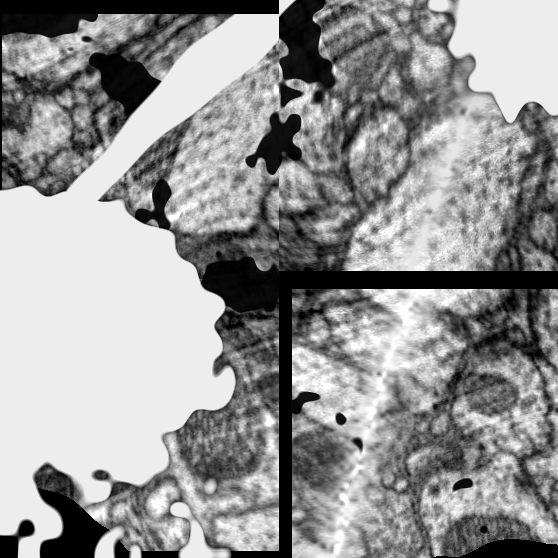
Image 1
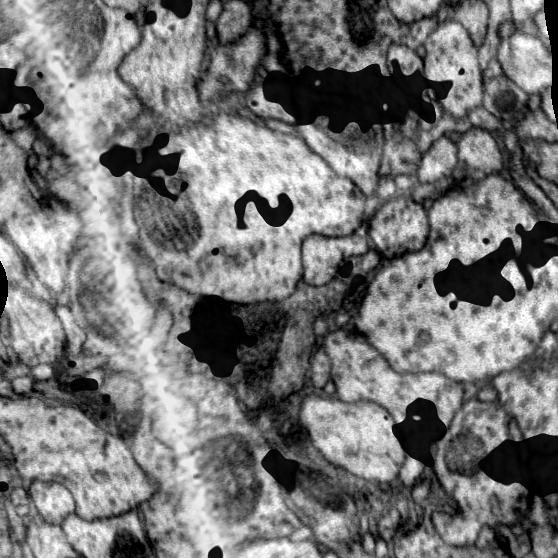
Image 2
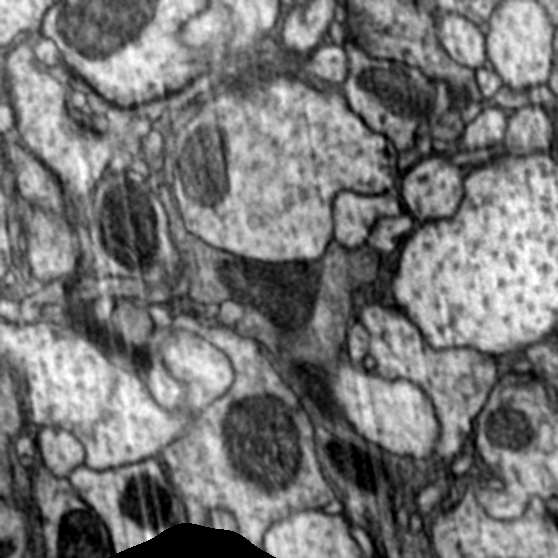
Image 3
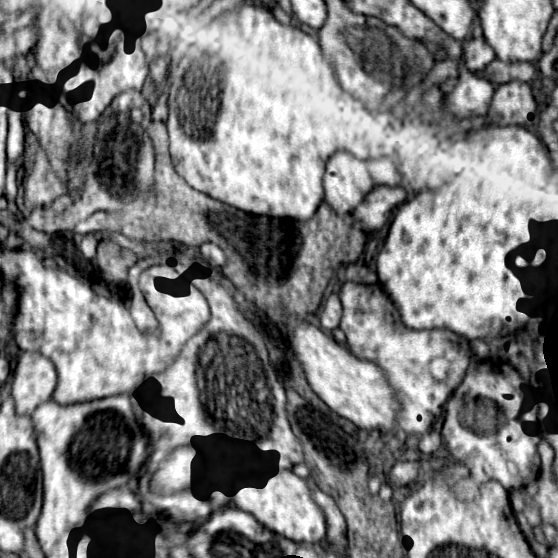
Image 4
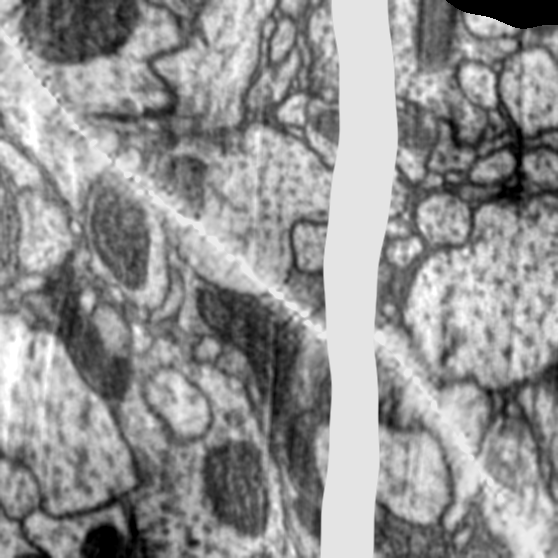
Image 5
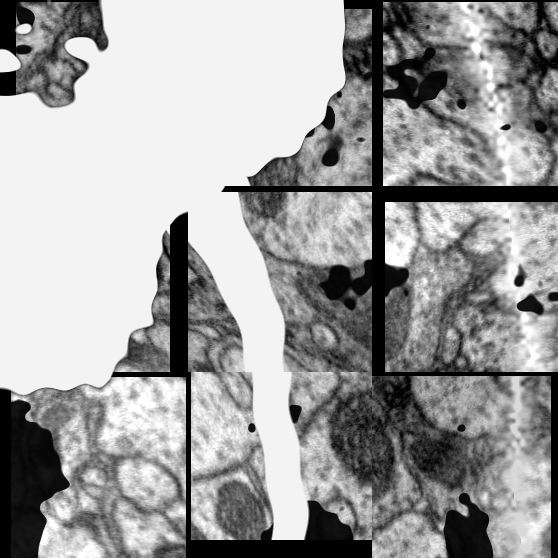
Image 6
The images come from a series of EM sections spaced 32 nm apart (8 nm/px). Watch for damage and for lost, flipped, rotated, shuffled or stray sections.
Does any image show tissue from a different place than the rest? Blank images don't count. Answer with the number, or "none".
none

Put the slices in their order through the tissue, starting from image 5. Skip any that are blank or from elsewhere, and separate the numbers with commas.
5, 2, 3, 6, 4, 1

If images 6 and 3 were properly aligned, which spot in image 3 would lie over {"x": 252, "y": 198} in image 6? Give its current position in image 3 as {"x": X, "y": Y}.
{"x": 190, "y": 183}

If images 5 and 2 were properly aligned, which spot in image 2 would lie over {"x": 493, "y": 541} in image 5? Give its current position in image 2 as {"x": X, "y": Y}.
{"x": 449, "y": 497}

